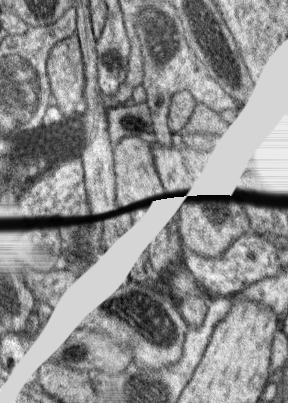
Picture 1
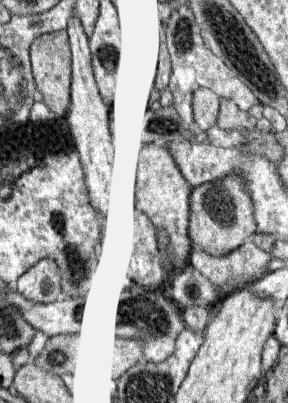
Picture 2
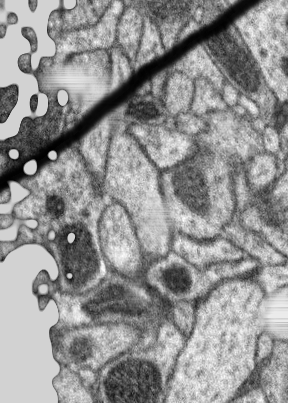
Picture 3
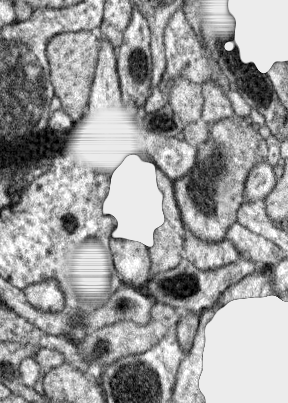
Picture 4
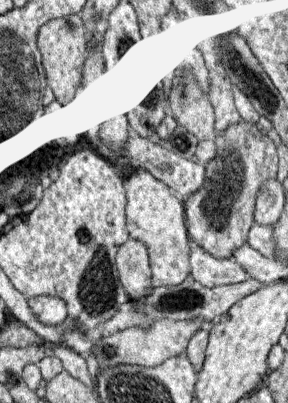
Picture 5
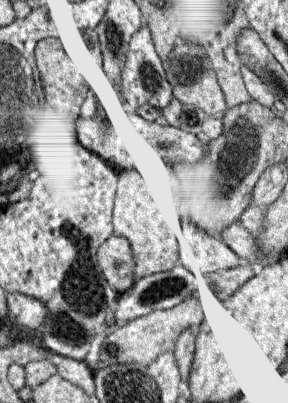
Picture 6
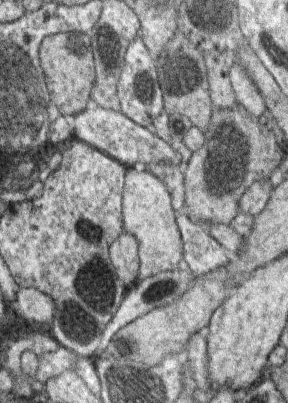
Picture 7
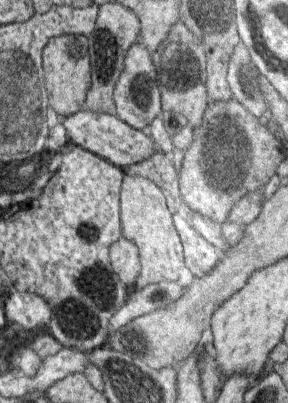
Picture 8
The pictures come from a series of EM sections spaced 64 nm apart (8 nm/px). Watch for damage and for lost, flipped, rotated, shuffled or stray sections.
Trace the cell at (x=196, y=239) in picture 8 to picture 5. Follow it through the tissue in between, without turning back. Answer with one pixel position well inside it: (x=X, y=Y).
(x=212, y=272)

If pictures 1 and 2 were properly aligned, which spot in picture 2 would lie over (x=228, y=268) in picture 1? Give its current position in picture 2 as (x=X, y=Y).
(x=229, y=272)

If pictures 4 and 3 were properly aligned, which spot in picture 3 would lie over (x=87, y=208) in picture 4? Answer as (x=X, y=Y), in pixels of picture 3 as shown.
(x=75, y=191)

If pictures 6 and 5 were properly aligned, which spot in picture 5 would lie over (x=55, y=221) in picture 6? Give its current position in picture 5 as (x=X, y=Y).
(x=74, y=230)

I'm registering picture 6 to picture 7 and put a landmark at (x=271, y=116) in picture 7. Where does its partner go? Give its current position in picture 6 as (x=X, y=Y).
(x=286, y=105)

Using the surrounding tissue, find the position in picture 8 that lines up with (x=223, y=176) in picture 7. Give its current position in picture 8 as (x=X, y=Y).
(x=218, y=177)

